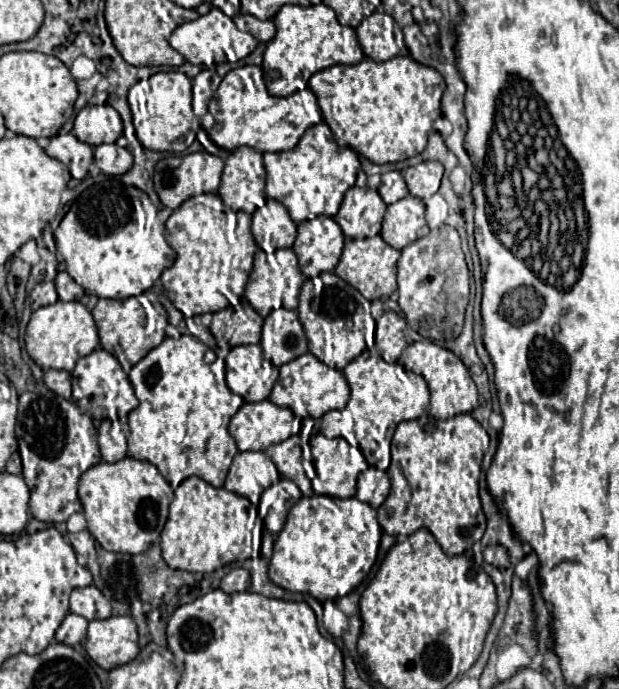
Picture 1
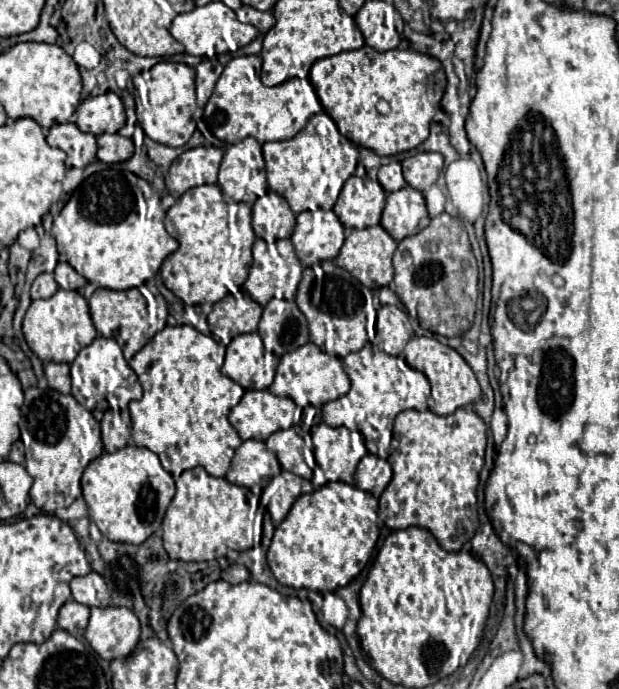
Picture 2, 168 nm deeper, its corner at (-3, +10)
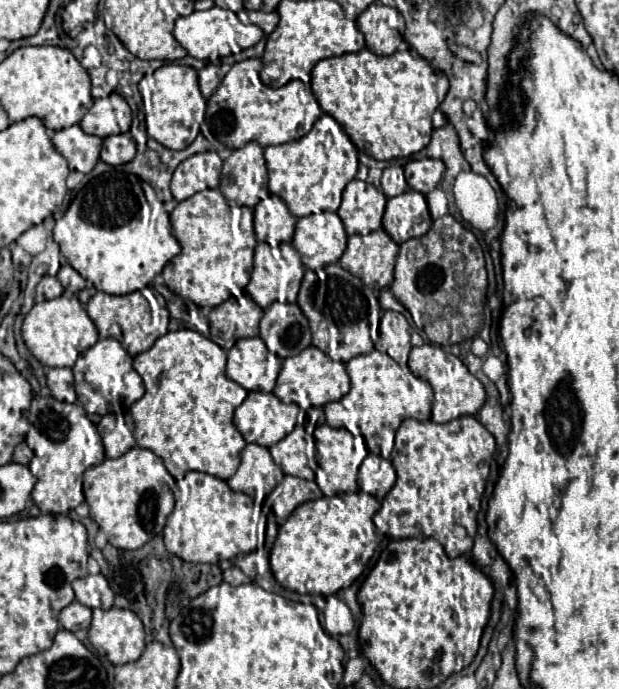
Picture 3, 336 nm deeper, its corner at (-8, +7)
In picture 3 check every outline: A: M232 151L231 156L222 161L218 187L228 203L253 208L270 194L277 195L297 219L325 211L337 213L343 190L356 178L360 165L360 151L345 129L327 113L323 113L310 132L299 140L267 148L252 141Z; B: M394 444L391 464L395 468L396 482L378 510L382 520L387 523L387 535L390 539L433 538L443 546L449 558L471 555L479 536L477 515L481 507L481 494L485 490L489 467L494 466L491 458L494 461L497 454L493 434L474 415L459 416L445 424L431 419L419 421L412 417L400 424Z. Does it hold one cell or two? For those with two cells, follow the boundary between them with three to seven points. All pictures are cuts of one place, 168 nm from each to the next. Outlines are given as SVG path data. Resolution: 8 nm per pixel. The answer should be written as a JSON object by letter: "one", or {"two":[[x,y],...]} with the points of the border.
{"A":{"two":[[264,148],[263,157],[267,171],[267,187],[271,193]]},"B":"one"}

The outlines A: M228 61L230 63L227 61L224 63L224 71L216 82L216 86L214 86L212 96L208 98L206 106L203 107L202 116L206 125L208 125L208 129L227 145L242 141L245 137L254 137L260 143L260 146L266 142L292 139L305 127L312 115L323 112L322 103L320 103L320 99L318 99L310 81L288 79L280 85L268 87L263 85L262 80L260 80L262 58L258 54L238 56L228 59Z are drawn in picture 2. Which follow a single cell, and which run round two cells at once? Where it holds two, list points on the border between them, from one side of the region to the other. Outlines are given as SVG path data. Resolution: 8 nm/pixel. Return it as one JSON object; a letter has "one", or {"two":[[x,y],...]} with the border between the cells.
{"A":"one"}

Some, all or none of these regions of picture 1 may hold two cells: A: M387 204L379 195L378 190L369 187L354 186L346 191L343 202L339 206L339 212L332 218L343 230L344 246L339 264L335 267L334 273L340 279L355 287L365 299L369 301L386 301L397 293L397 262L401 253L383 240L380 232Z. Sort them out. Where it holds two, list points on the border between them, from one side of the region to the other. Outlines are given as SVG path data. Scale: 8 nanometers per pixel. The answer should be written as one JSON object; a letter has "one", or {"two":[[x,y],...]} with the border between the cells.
{"A":{"two":[[379,234],[377,233],[365,238],[346,238]]}}

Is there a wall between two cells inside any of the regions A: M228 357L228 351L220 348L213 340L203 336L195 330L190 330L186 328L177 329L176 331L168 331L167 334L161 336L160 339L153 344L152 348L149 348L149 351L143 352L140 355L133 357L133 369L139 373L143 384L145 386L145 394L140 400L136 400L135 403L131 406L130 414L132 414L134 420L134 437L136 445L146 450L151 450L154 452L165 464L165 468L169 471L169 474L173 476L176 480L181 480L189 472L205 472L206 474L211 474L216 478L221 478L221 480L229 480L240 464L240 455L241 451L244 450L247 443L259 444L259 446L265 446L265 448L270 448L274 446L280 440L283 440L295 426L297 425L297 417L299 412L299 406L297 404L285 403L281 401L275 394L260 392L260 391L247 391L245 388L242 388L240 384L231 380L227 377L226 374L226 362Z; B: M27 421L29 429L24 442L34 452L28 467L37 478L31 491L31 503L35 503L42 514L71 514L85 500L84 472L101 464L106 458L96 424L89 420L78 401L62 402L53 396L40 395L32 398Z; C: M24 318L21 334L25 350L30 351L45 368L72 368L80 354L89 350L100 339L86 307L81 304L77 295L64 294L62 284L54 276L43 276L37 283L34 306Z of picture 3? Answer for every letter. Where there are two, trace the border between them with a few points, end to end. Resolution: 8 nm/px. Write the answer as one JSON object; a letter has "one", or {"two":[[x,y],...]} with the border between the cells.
{"A":{"two":[[248,391],[233,413],[233,423],[247,442]]},"B":"one","C":{"two":[[63,294],[48,299],[34,303]]}}

